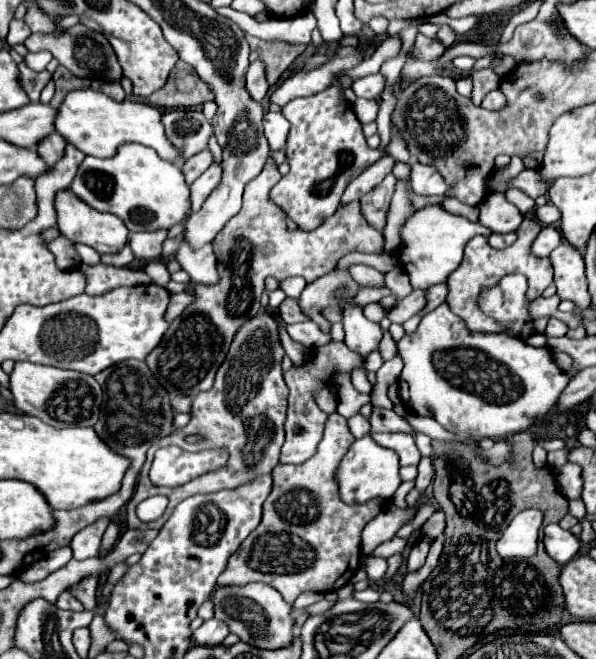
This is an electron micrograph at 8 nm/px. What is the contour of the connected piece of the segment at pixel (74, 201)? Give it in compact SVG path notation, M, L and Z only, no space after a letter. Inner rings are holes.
M59 191L55 197L55 209L57 209L57 227L59 231L71 239L73 243L83 243L93 247L99 255L109 255L109 253L119 253L127 241L129 241L129 231L123 225L123 221L111 213L101 213L91 209L89 205L81 203L77 195L71 191Z

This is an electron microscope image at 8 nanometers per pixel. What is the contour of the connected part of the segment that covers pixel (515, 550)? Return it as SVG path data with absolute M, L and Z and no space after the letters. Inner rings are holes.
M537 509L521 511L497 541L497 553L504 559L527 560L537 553L537 539L543 515Z

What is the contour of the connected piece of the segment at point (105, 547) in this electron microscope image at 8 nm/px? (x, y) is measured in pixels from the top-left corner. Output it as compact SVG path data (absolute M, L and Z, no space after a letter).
M111 521L107 527L107 531L105 531L105 535L103 535L103 545L101 545L101 553L99 553L99 555L105 555L105 553L113 547L113 543L117 541L120 535L120 525L114 521Z

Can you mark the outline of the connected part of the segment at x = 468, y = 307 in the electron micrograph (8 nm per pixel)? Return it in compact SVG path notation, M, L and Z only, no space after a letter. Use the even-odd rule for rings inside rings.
M529 217L529 221L525 219L521 225L519 225L519 233L517 233L517 241L503 249L503 251L497 251L493 247L489 247L487 243L487 237L473 237L469 241L469 245L465 247L465 255L463 255L463 261L461 265L455 269L455 273L449 275L449 295L447 295L447 305L453 309L455 315L459 315L467 327L471 331L489 331L489 333L501 333L505 331L505 325L497 325L497 321L493 321L491 317L485 317L485 313L481 313L481 309L477 307L477 301L479 301L479 293L483 287L493 287L497 285L497 281L509 273L521 273L527 277L527 295L529 301L537 299L545 287L549 287L553 283L553 267L551 267L551 261L549 257L533 257L531 253L531 245L537 237L537 233L541 231L541 223L533 217Z

